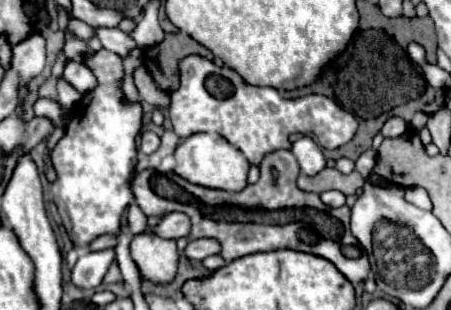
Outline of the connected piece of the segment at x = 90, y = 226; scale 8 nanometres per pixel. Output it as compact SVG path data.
M106 49L98 51L94 57L86 61L86 65L92 69L92 73L98 79L98 85L88 91L82 101L78 101L70 111L70 121L66 125L66 135L56 143L56 147L50 153L52 167L56 171L56 181L52 183L52 197L58 205L58 211L62 215L62 223L68 231L68 237L72 239L76 249L86 249L92 239L108 233L120 233L120 219L124 209L132 201L130 181L134 177L136 167L136 137L142 127L142 107L140 103L126 103L122 99L122 59L116 53L110 53Z

